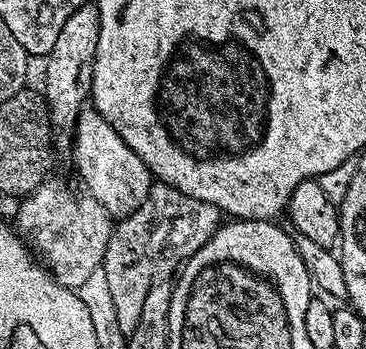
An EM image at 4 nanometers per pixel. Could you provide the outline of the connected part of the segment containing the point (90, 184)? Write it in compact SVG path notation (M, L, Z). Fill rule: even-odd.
M95 109L79 111L76 126L78 128L74 131L74 163L78 166L79 173L86 175L85 188L89 195L111 217L131 216L141 208L138 206L149 193L152 193L150 170L139 155L132 153L132 149L120 137L118 128L110 125L101 112Z

